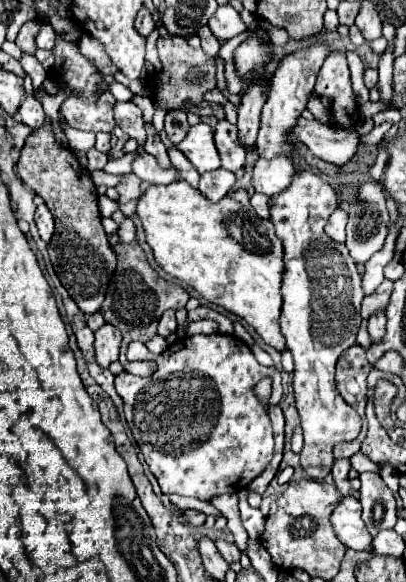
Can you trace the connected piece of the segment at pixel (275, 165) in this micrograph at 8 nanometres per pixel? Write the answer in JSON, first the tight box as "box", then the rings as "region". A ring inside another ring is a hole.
{"box":[252,157,296,197],"region":[[[276,157],[272,161],[258,159],[252,173],[252,185],[258,193],[272,197],[290,185],[294,173],[296,169],[290,159],[284,159],[284,157]]]}

